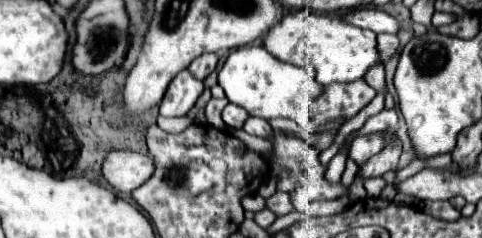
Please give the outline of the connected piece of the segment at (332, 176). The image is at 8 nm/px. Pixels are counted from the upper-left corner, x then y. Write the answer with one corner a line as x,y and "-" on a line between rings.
340,149
334,157
332,157
332,161
328,163
328,169
326,169
326,177
328,177
328,181
330,183
338,183
340,181
340,177
342,177
342,171
344,171
344,165
346,165
346,153

